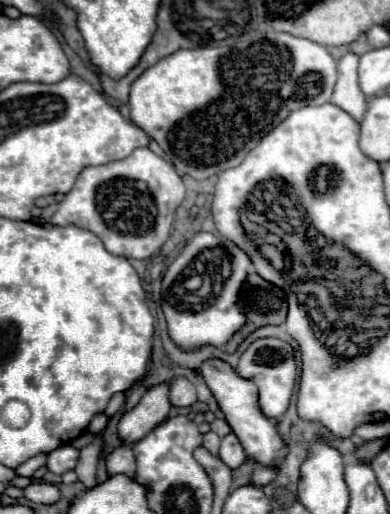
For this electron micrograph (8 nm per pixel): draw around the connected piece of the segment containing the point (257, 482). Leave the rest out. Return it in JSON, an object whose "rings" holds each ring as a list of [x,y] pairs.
{"rings":[[[256,468],[252,474],[252,484],[254,486],[266,486],[268,482],[272,482],[274,476],[276,476],[274,468]]]}

